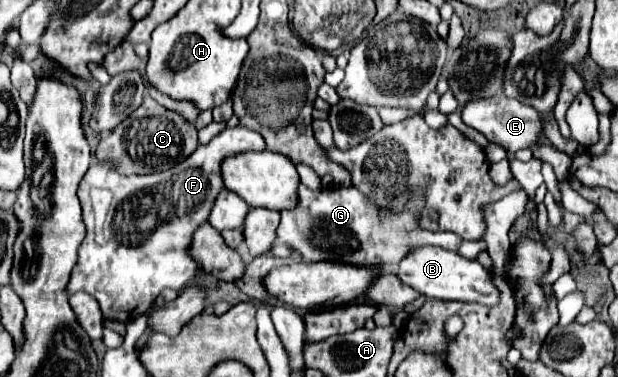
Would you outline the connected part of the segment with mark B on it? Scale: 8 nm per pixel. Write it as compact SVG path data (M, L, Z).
M416 247L406 253L400 261L398 279L404 285L410 285L414 291L432 297L432 299L450 299L450 301L476 301L484 305L498 303L498 291L494 289L488 271L474 259L464 259L454 251L444 251L442 247Z

